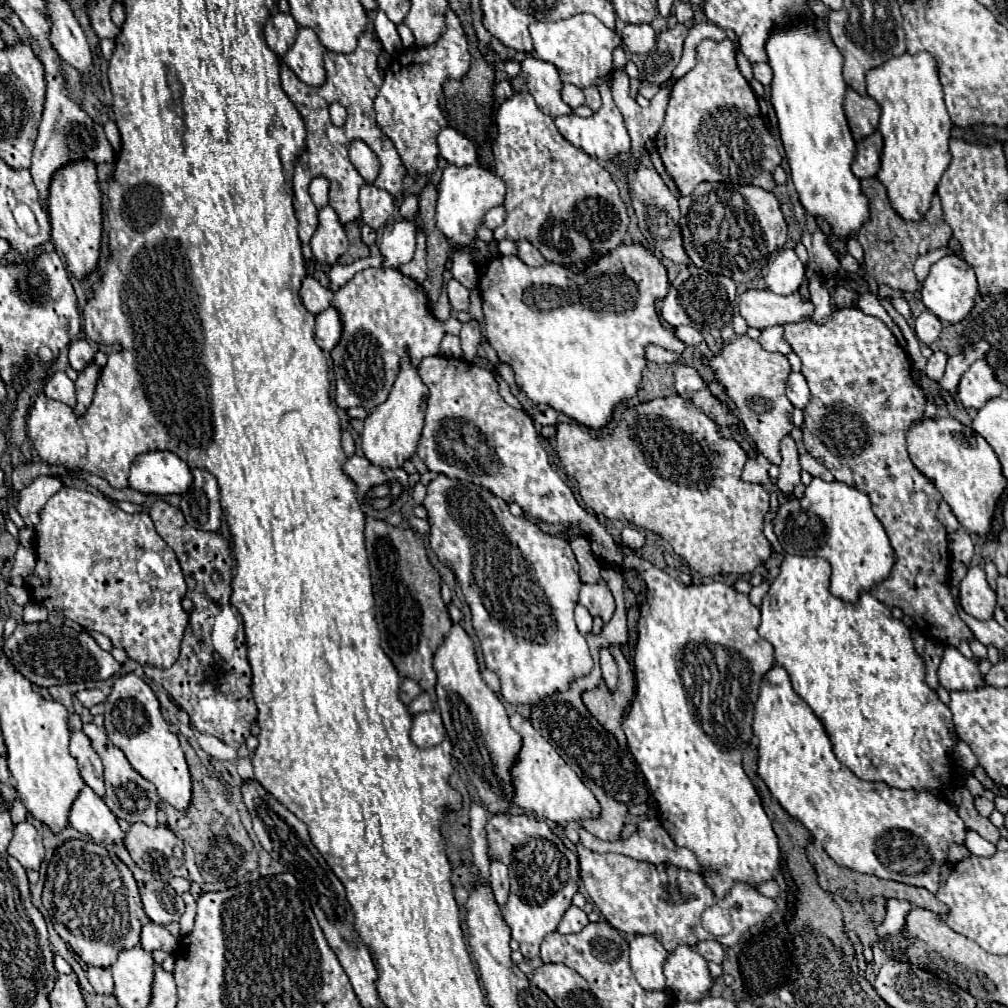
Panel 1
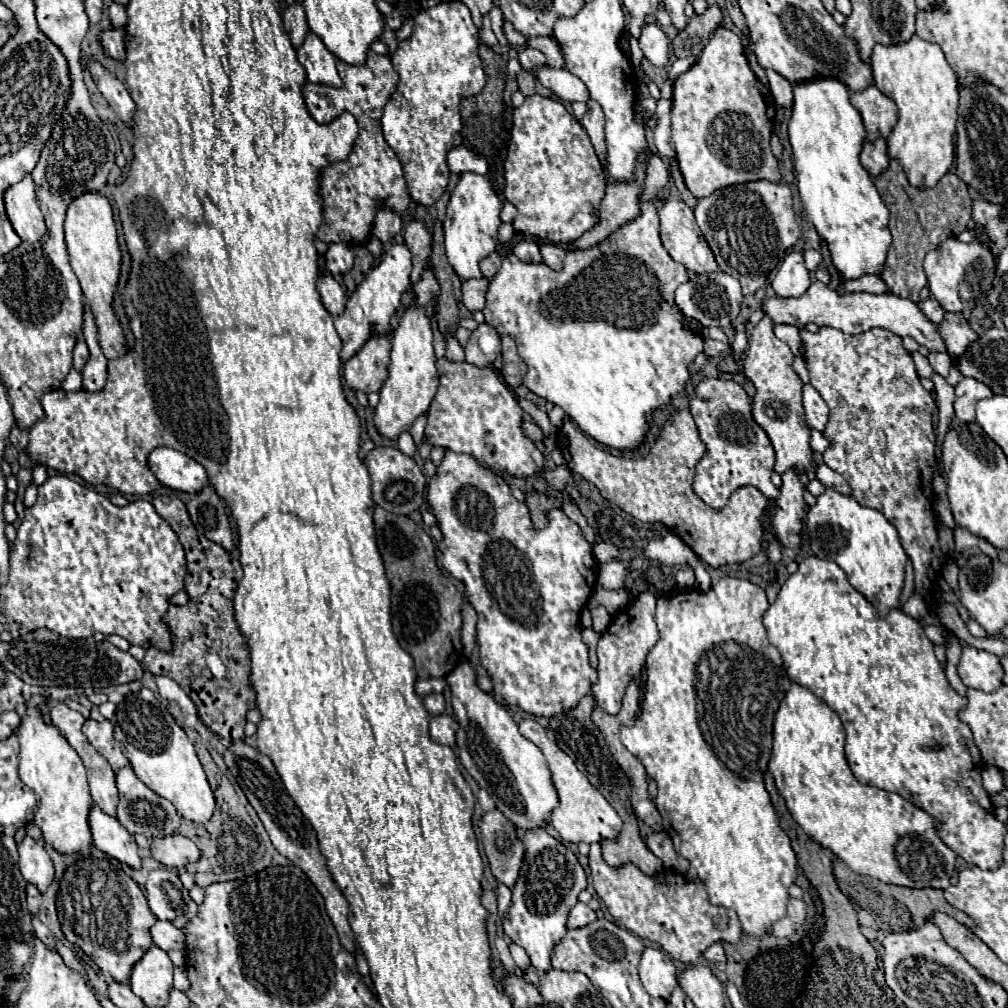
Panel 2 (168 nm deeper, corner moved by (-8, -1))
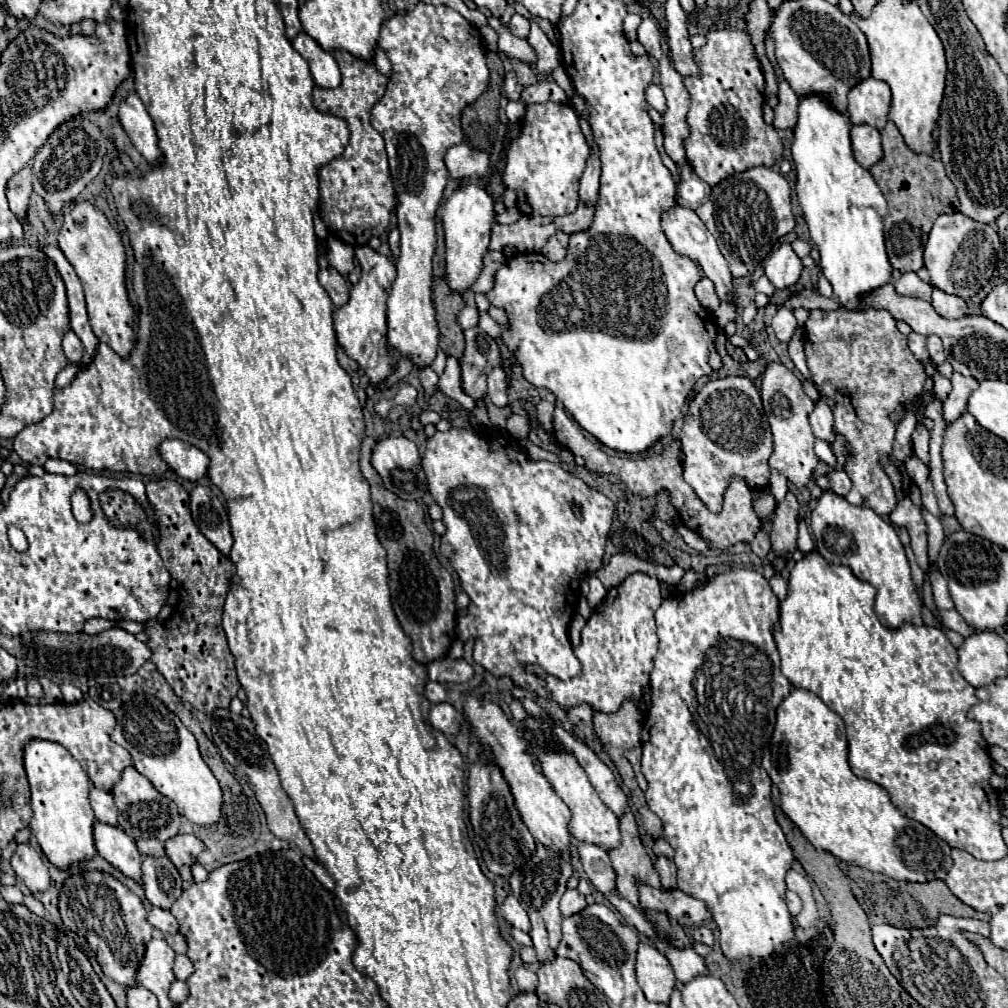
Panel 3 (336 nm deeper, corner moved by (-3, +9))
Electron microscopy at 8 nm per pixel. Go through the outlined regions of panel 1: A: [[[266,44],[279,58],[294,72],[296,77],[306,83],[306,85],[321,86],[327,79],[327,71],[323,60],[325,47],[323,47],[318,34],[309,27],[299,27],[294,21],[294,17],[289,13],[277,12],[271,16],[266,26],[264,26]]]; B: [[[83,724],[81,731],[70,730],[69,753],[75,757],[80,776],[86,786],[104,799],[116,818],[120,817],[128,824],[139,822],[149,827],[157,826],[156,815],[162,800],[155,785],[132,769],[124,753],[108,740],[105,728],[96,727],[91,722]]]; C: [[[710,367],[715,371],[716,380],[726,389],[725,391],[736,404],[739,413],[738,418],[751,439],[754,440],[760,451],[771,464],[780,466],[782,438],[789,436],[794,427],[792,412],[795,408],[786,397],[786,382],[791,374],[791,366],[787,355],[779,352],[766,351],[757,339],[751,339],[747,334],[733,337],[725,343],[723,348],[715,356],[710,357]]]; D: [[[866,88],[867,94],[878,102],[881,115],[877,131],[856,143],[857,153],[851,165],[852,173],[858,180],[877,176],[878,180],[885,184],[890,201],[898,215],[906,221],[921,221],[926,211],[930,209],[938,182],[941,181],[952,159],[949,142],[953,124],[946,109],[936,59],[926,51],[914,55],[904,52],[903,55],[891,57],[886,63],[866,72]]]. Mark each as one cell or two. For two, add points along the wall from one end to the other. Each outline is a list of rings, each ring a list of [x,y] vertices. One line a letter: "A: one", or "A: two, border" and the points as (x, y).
A: two, border (299, 27), (295, 39), (281, 58)
B: two, border (81, 731), (89, 739), (102, 763), (104, 779), (103, 797)
C: one
D: two, border (877, 129), (882, 139), (880, 165), (876, 173), (877, 175)

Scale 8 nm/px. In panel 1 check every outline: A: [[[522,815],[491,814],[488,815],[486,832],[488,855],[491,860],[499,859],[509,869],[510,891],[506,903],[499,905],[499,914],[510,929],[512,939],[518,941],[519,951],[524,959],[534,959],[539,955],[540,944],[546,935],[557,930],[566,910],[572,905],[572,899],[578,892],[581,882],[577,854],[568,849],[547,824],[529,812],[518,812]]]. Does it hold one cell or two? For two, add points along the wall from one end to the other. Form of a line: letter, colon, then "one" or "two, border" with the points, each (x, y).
A: one

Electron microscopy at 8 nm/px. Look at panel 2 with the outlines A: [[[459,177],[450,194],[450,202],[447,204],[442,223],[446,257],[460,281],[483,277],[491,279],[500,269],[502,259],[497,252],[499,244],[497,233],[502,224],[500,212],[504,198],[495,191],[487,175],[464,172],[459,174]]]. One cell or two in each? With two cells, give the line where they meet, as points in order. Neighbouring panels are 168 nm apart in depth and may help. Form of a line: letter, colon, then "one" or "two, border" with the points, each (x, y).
A: two, border (496, 250), (487, 255), (478, 264), (483, 276)

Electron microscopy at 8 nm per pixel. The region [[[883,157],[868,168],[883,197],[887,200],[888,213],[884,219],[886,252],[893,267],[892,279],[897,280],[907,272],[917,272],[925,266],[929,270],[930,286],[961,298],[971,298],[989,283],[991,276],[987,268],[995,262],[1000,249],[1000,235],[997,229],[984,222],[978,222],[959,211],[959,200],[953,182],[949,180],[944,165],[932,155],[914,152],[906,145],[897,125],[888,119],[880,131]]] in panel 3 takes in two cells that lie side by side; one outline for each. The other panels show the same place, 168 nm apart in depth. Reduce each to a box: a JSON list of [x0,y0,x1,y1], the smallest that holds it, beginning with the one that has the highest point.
[[868,119,959,280],[924,211,1000,298]]

